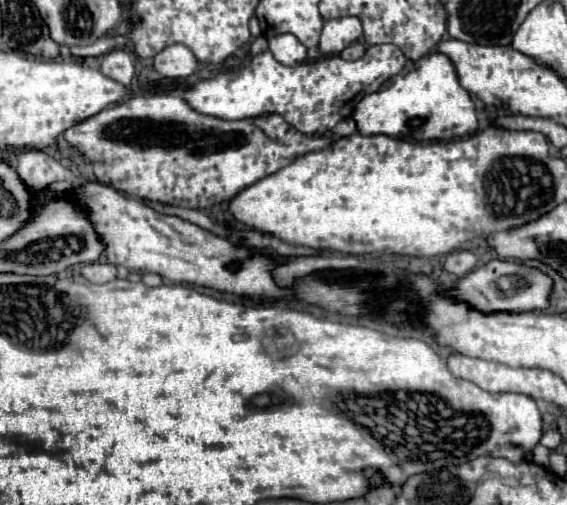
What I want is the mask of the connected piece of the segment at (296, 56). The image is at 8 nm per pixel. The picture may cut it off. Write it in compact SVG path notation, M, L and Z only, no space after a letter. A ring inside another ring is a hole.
M279 34L269 38L269 50L277 62L285 66L297 66L305 62L307 48L293 34Z

